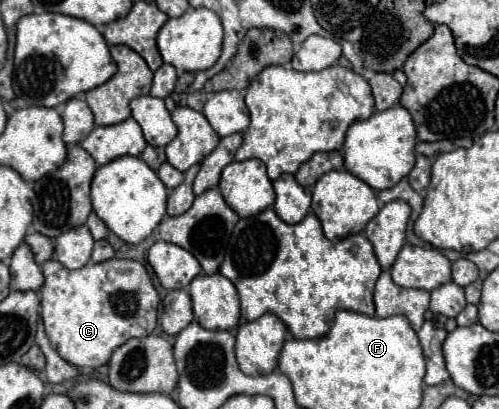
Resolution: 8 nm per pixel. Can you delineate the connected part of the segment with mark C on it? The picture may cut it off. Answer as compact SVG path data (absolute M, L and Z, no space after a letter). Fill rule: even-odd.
M112 258L112 260L100 262L100 264L86 264L86 266L78 268L78 270L68 270L68 268L64 268L60 262L48 260L46 264L42 264L42 272L44 272L46 282L44 282L44 286L40 288L40 298L42 298L42 320L44 320L44 326L46 326L46 334L48 334L48 338L50 338L52 348L54 348L66 362L70 362L70 364L74 364L74 366L78 366L78 368L84 368L84 366L86 366L86 368L100 368L100 366L108 364L114 348L122 346L122 344L124 344L126 340L130 340L130 338L148 336L148 334L152 334L152 330L156 328L156 316L158 316L160 296L158 296L154 284L152 284L152 280L150 280L146 268L144 268L140 262L136 262L136 260L118 260L118 258Z

